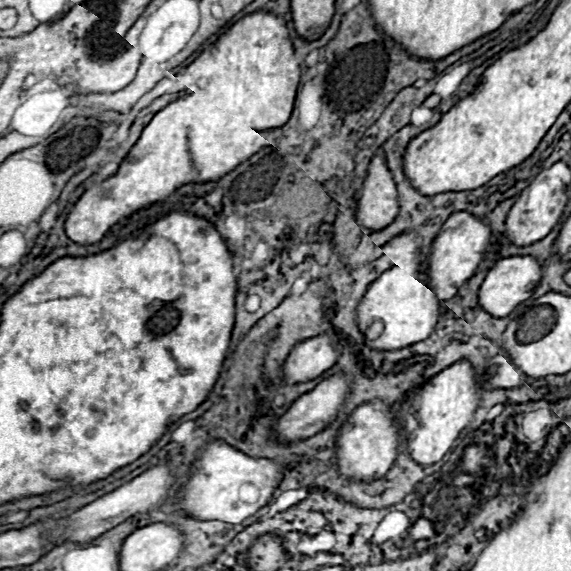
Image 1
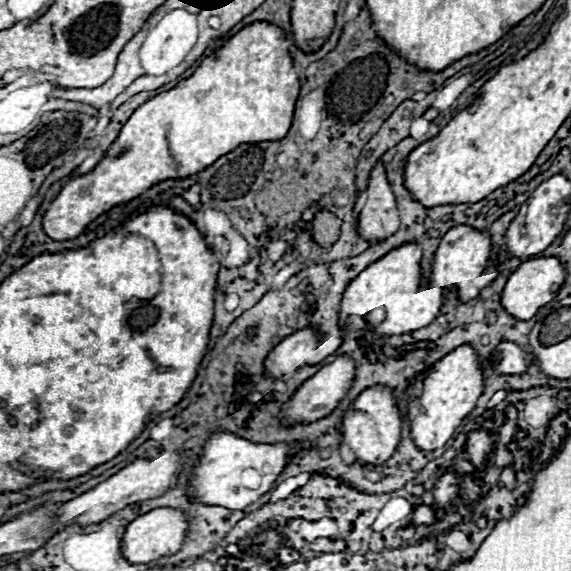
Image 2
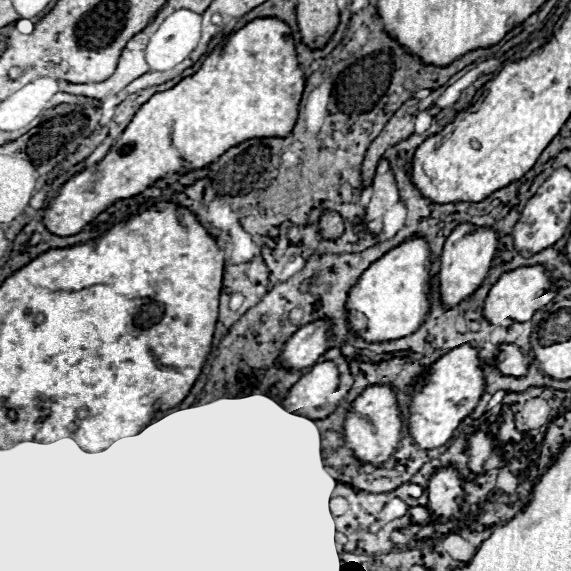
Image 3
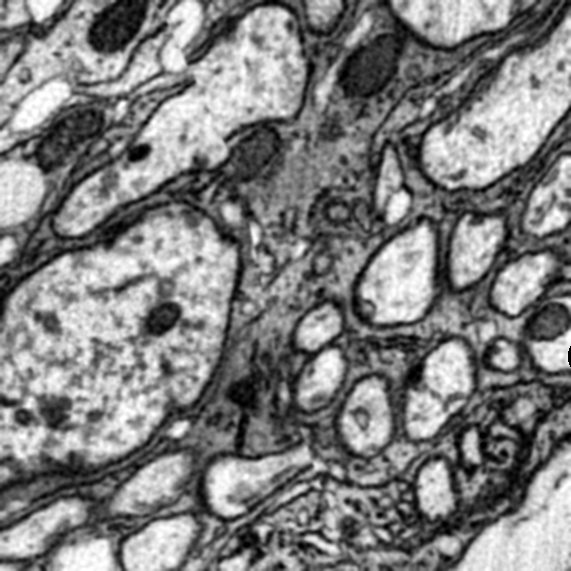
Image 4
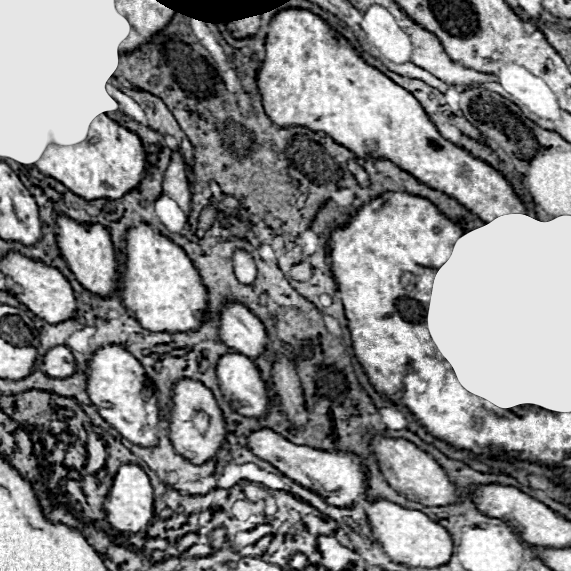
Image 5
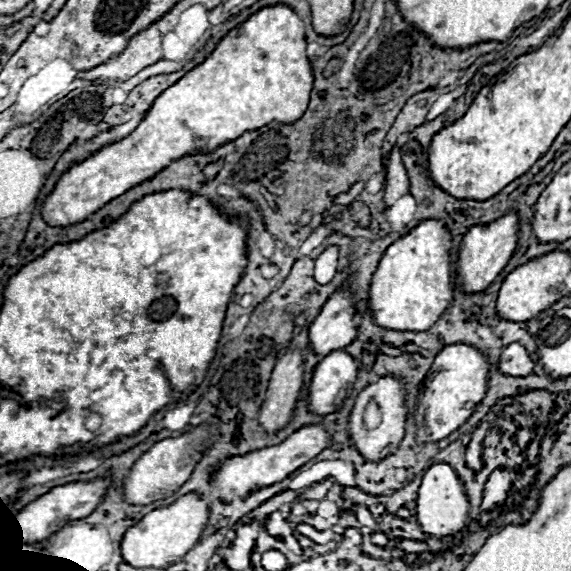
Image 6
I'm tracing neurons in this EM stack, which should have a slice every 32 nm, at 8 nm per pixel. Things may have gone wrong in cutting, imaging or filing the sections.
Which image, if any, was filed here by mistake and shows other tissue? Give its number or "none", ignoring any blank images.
none

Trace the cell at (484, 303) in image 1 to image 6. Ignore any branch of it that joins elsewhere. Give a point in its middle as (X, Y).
(530, 289)

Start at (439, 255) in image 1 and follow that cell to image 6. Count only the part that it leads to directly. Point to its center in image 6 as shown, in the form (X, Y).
(487, 248)

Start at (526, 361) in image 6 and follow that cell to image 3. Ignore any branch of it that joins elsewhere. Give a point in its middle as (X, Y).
(512, 360)

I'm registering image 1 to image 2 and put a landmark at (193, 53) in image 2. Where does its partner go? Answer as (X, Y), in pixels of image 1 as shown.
(195, 39)

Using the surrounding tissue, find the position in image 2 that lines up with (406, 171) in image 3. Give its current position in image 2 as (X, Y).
(402, 173)

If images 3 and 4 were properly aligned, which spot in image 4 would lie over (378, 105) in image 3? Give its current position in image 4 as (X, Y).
(382, 93)

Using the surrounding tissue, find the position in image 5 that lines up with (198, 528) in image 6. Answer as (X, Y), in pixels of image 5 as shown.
(372, 528)

